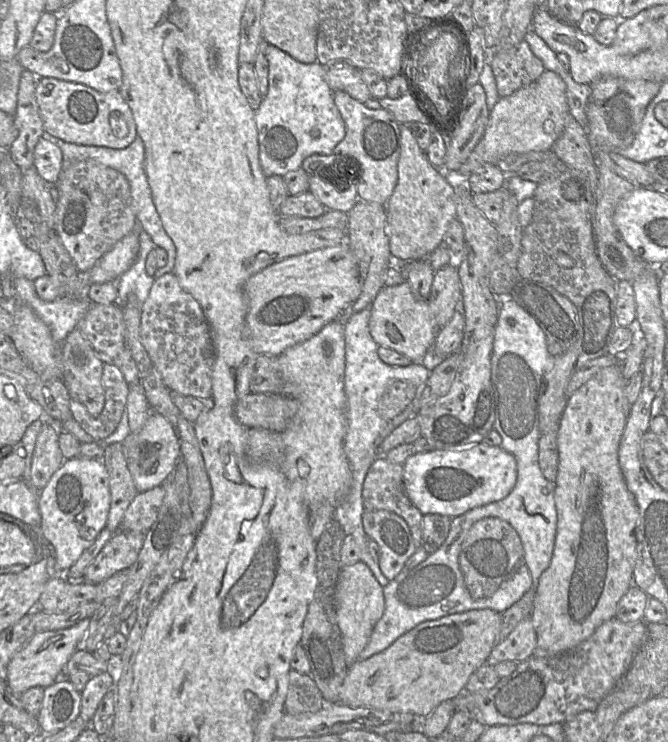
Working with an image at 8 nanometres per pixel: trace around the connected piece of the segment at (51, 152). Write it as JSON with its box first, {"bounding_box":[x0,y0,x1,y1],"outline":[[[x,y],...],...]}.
{"bounding_box":[34,137,63,183],"outline":[[[41,137],[34,148],[34,164],[40,177],[47,183],[56,183],[61,171],[63,155],[60,148]]]}

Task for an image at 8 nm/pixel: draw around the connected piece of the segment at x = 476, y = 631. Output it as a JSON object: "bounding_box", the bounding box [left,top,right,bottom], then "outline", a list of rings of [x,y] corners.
{"bounding_box":[337,609,502,717],"outline":[[[491,609],[470,610],[437,620],[425,621],[397,638],[385,650],[348,667],[338,694],[337,703],[349,707],[365,707],[390,712],[393,715],[413,713],[427,717],[445,700],[453,700],[465,687],[469,677],[483,664],[496,645],[502,614]]]}

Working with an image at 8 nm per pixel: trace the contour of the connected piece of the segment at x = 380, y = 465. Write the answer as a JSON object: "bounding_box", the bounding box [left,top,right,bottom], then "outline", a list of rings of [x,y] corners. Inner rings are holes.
{"bounding_box":[362,456,423,546],"outline":[[[384,456],[376,457],[365,476],[362,498],[364,510],[387,510],[403,518],[410,529],[414,543],[416,546],[420,546],[423,514],[413,505],[405,493],[403,464],[391,463]]]}

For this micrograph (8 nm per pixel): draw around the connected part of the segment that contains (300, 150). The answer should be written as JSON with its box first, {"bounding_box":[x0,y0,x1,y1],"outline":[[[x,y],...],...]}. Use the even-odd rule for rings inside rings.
{"bounding_box":[255,45,346,177],"outline":[[[270,45],[267,49],[269,62],[268,93],[263,97],[255,111],[258,131],[259,160],[266,177],[284,176],[290,171],[301,168],[304,159],[312,154],[331,154],[346,134],[345,123],[335,105],[333,91],[325,80],[324,66],[319,62],[305,64],[296,61],[289,54]]]}

